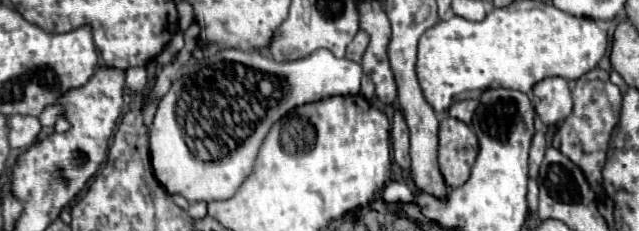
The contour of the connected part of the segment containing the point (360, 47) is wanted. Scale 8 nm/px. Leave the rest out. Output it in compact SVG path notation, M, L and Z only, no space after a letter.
M361 29L361 31L355 35L355 39L349 43L345 57L347 57L347 59L353 59L355 63L359 63L359 61L363 59L363 53L365 53L367 45L369 45L369 35Z

